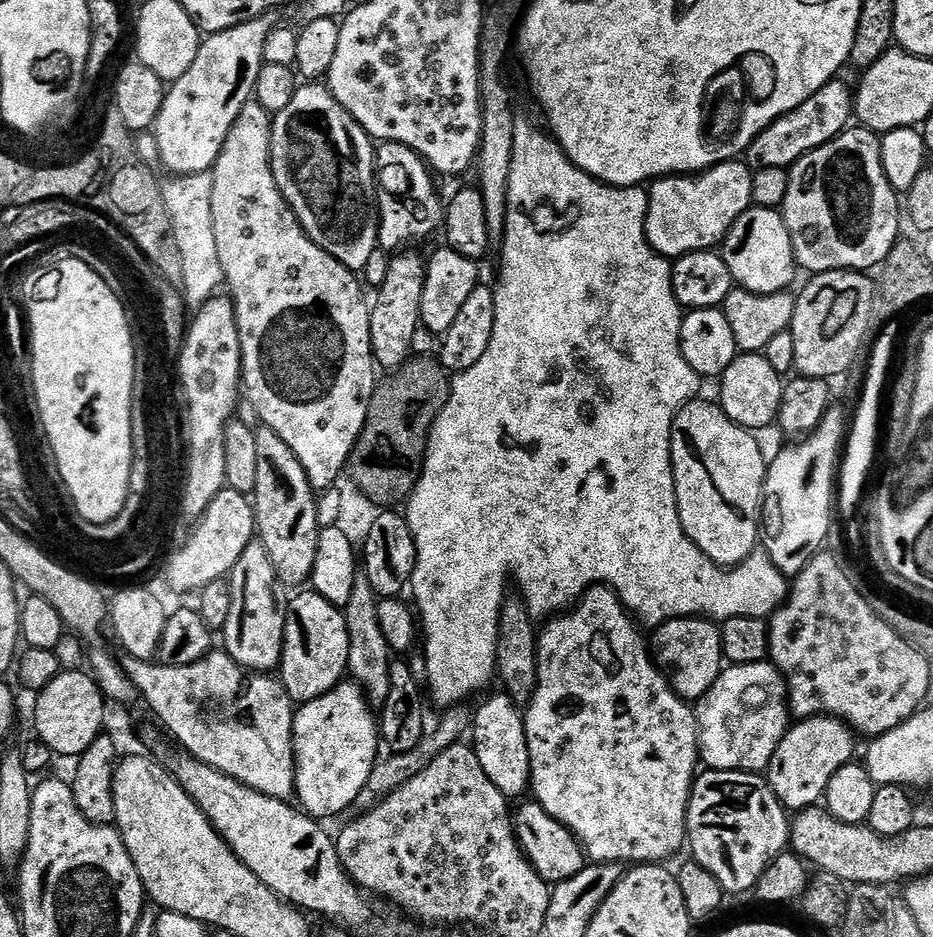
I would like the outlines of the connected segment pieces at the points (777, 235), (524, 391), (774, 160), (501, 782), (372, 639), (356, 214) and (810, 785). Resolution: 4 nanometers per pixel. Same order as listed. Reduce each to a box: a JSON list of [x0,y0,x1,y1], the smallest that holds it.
[[722,206,798,296],[406,118,790,706],[746,78,854,170],[470,694,532,798],[343,575,392,710],[272,82,380,274],[766,716,854,810]]

